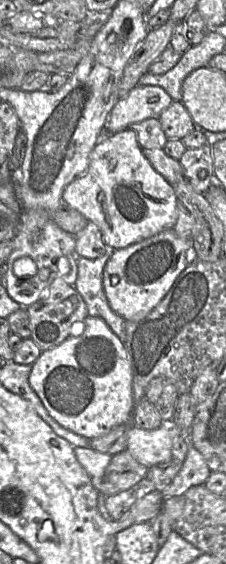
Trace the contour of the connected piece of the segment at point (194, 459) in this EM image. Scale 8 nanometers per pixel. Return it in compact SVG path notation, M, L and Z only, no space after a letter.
M189 441L187 455L181 469L161 494L164 499L181 495L193 486L204 484L210 473L204 457Z

